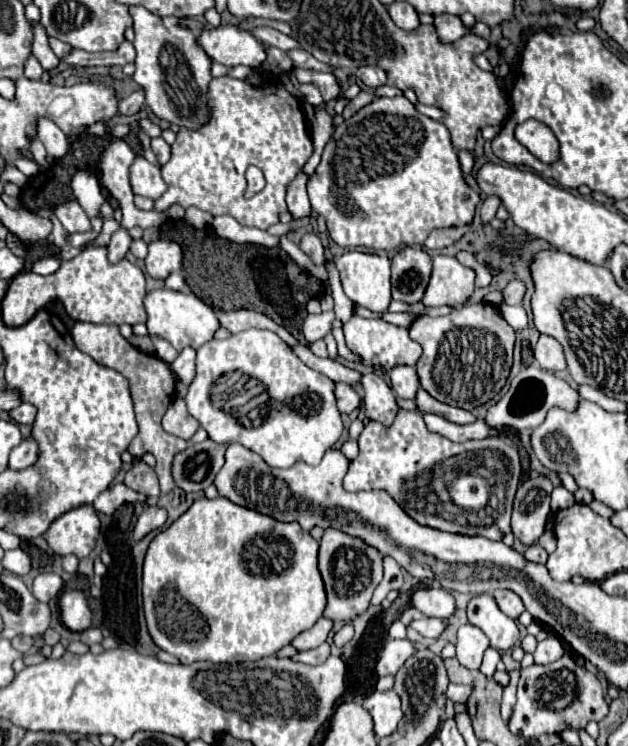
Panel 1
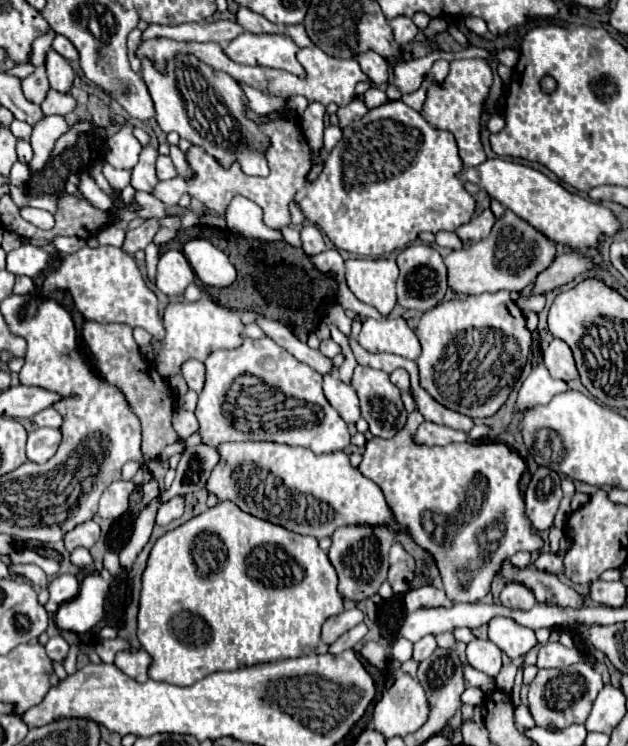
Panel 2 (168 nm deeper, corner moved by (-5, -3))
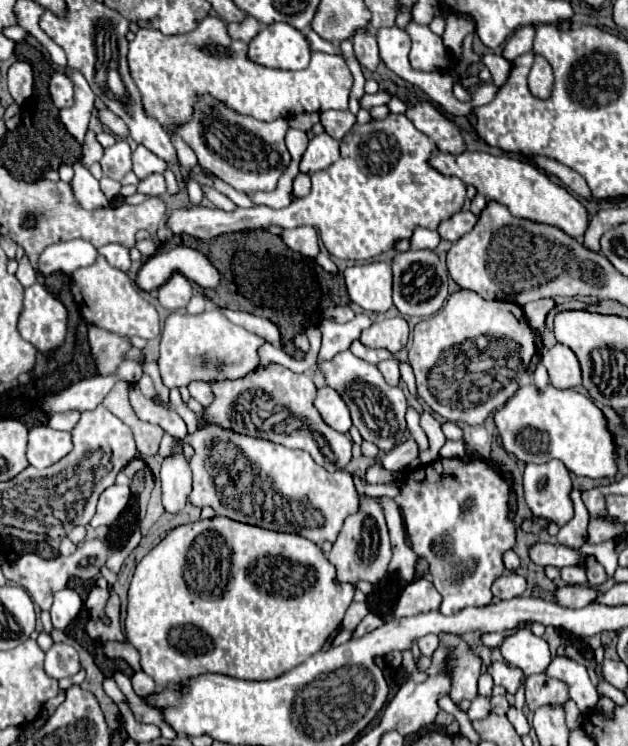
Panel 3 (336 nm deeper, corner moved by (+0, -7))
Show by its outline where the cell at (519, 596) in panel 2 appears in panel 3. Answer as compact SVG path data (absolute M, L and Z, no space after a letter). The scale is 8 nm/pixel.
M517 572L501 574L491 586L495 598L499 598L499 600L511 600L515 596L521 596L525 592L525 588L527 588L527 582Z

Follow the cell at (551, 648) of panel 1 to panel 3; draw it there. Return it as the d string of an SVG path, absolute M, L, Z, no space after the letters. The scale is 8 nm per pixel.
M555 656L553 664L549 664L547 674L555 680L561 680L569 688L569 696L577 702L579 710L585 714L589 708L595 708L599 702L599 694L587 674L587 668L573 662L565 660L563 656Z

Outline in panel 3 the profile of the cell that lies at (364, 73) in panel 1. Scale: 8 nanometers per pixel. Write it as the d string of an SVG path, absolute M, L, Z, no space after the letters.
M371 28L357 30L353 34L353 46L355 46L355 56L359 64L373 72L379 64L379 50L377 50L377 38L371 32Z

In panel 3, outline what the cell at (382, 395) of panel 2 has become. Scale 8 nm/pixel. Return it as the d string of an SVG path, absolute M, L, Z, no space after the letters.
M339 352L331 360L321 362L319 372L325 376L325 384L331 386L345 400L353 426L359 430L363 440L369 440L379 446L379 450L389 452L401 440L405 440L405 412L407 400L399 386L385 384L377 366L357 358L353 352Z

